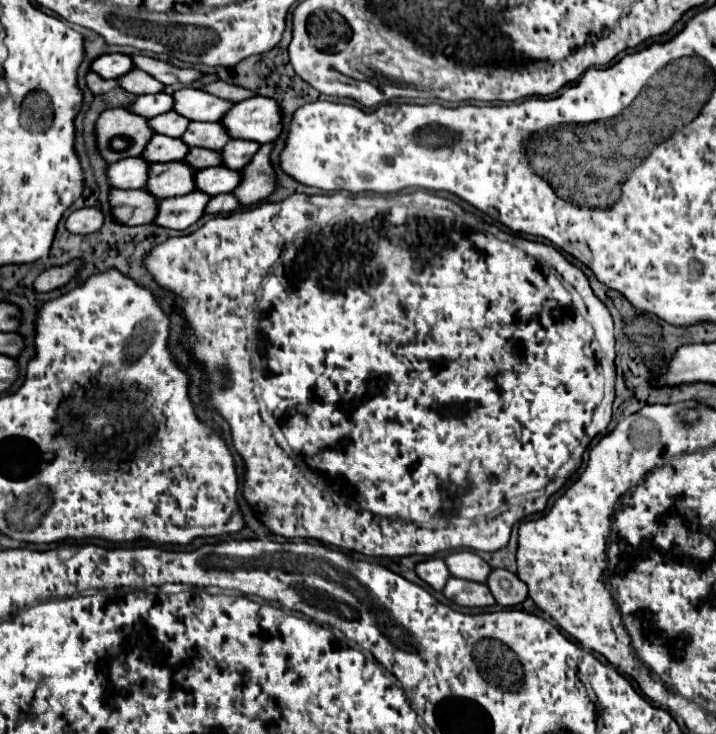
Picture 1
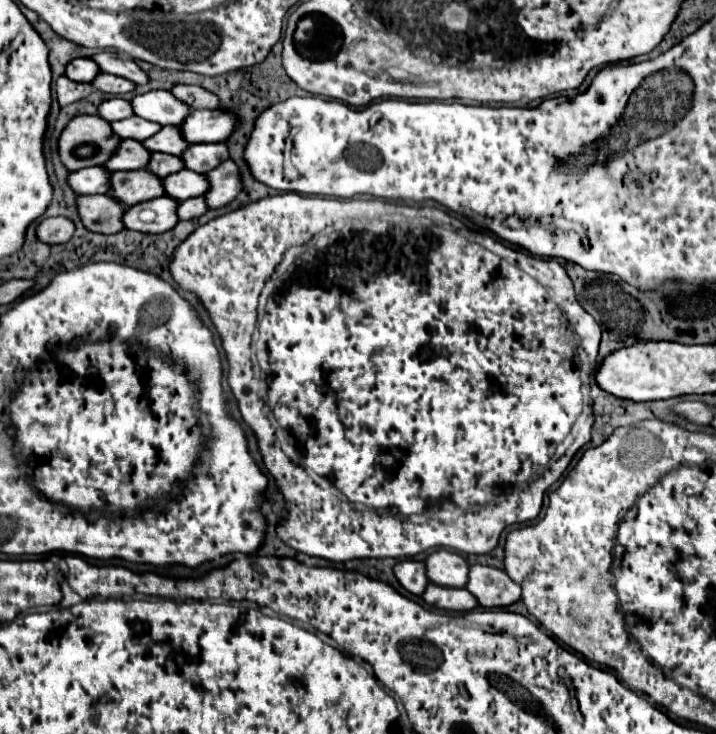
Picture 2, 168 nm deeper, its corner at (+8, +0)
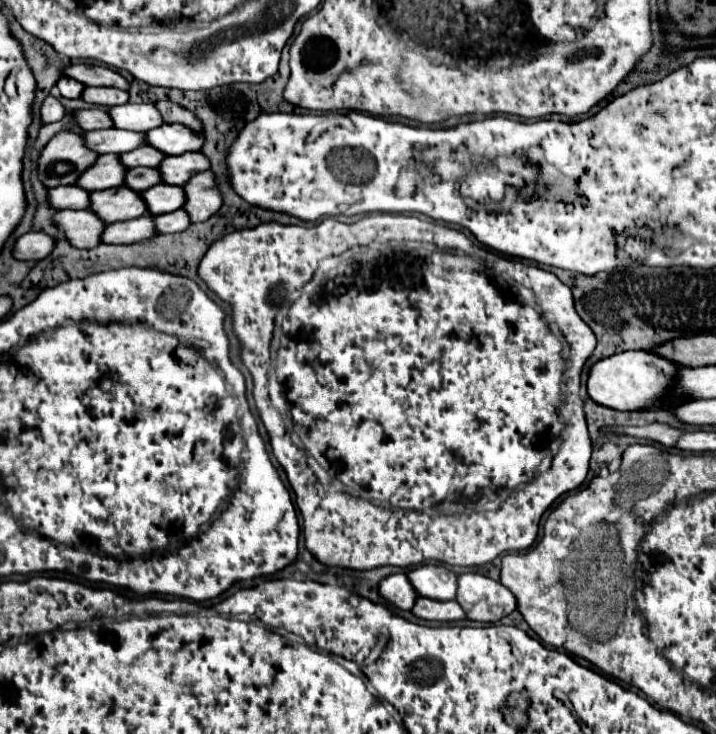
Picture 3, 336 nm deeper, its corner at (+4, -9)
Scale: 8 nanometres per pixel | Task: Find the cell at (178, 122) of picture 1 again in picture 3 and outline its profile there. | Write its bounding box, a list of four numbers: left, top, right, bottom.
[84,129,144,155]

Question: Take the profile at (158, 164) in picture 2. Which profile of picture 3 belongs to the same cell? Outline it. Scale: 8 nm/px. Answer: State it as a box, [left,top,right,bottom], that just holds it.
[124,167,160,193]

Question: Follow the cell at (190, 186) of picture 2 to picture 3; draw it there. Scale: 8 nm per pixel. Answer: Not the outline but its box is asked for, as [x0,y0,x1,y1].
[140,183,184,215]

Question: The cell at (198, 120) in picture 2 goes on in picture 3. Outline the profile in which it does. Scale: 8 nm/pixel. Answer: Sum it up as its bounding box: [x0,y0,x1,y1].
[146,125,204,155]

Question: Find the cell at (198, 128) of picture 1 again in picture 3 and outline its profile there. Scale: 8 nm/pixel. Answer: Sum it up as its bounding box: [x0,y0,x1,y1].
[120,145,164,167]

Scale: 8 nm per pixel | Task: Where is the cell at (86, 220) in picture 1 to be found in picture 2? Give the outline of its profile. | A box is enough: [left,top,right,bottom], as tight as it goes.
[36,216,74,244]

